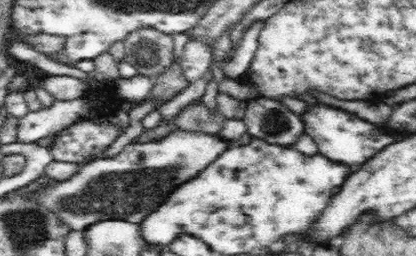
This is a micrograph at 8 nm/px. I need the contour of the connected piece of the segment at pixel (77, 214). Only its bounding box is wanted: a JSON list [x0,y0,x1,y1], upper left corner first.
[32,131,233,231]

